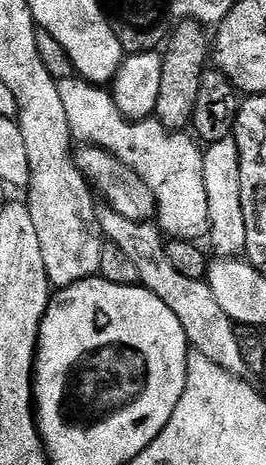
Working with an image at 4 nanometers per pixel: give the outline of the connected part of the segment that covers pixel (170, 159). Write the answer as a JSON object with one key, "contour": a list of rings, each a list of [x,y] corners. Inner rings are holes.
{"contour":[[[81,77],[59,79],[58,88],[64,100],[64,109],[68,112],[70,133],[74,141],[104,148],[145,181],[154,194],[156,219],[163,232],[186,231],[186,235],[190,235],[190,231],[205,231],[209,235],[204,154],[191,134],[168,130],[155,117],[145,120],[126,119],[109,90]]]}

